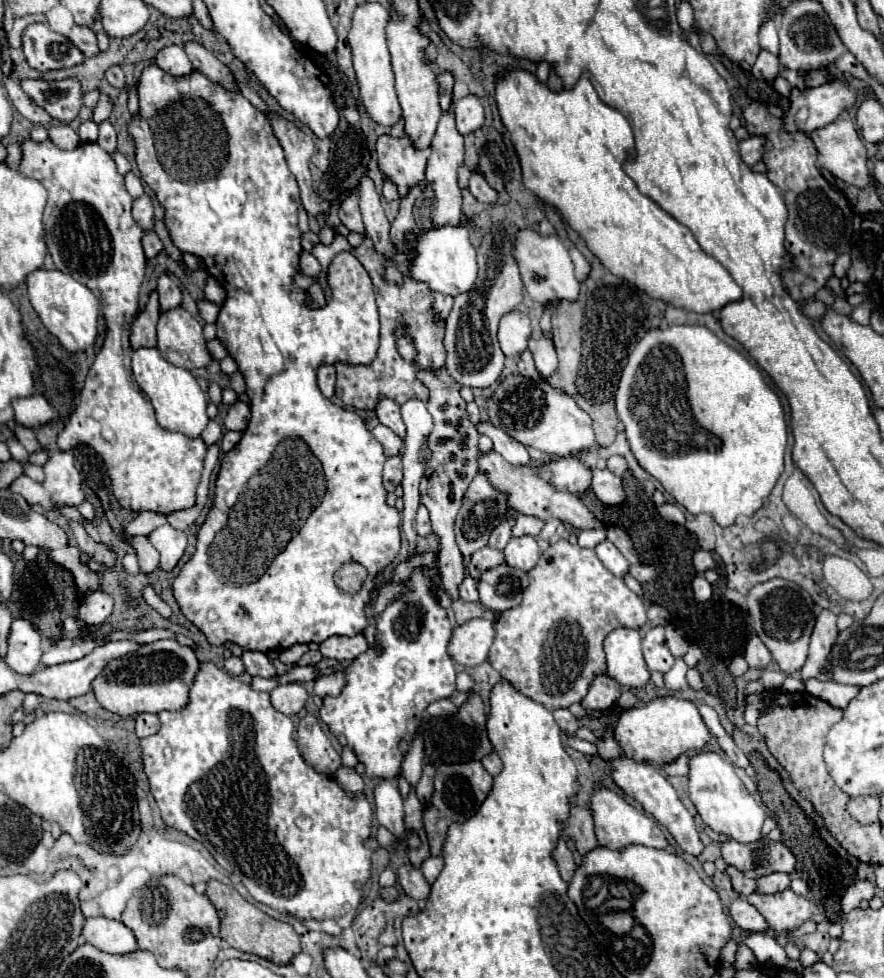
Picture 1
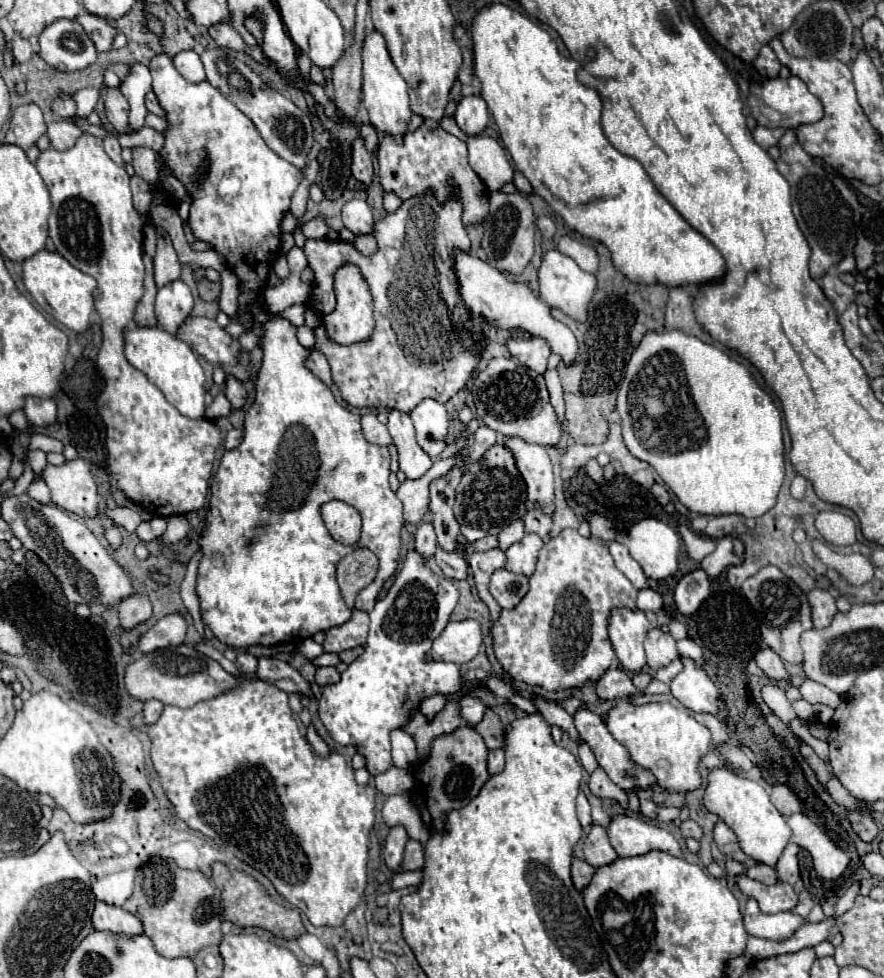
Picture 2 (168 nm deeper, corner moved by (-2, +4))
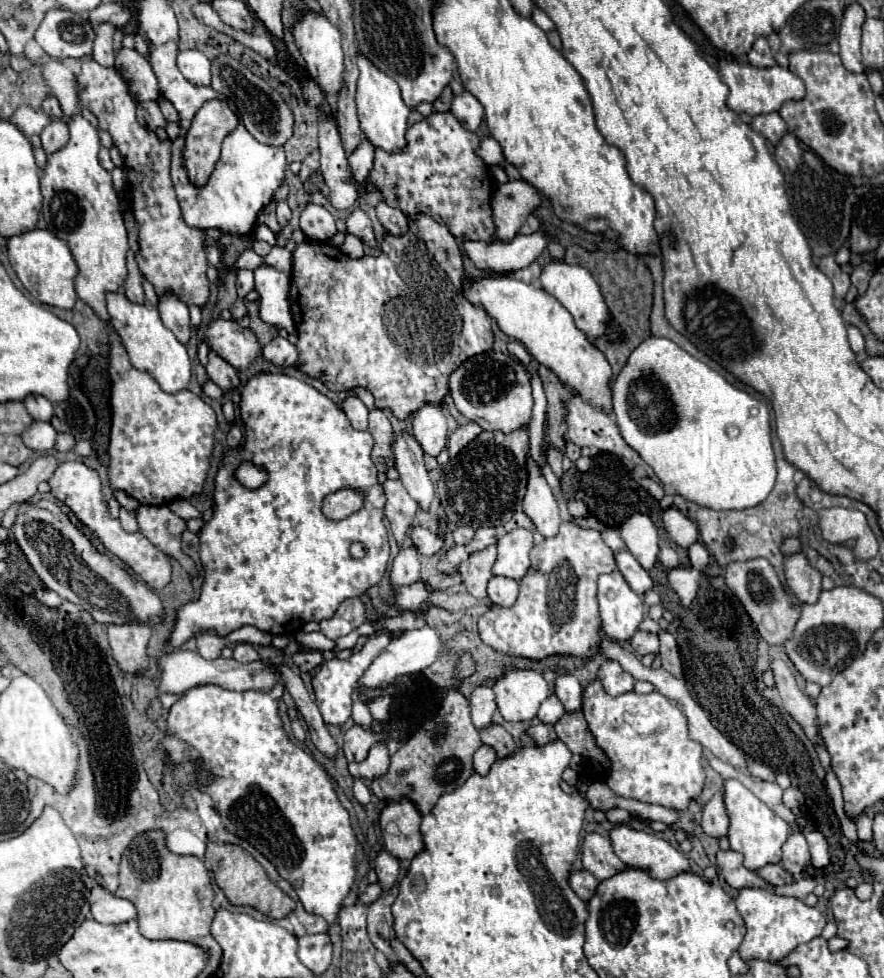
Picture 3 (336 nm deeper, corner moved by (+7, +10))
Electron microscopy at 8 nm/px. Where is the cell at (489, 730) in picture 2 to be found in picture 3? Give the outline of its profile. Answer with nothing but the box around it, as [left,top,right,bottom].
[479,724,515,758]

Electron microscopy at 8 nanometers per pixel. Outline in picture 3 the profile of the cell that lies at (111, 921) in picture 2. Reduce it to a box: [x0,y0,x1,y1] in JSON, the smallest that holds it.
[89,886,137,924]

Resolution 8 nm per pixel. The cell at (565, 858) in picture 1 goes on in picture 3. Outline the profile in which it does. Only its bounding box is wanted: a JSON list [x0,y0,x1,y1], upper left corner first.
[569,870,599,900]

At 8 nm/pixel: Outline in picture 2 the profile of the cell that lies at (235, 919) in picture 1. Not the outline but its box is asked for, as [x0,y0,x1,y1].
[212,862,306,938]

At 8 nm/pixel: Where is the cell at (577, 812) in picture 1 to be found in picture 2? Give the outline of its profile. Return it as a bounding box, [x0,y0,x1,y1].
[584,826,618,868]

